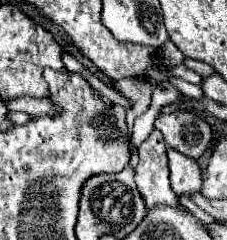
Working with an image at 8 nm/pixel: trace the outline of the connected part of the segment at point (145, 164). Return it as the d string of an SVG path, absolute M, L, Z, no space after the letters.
M155 129L151 135L139 145L139 165L135 169L137 189L143 195L147 209L157 203L163 205L179 205L177 195L169 185L169 169L167 169L167 145L161 133Z

